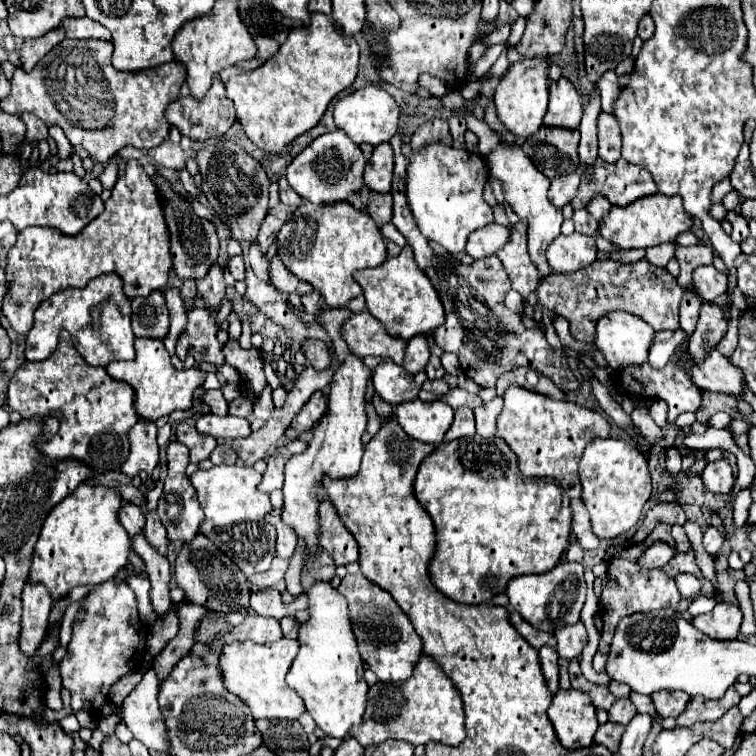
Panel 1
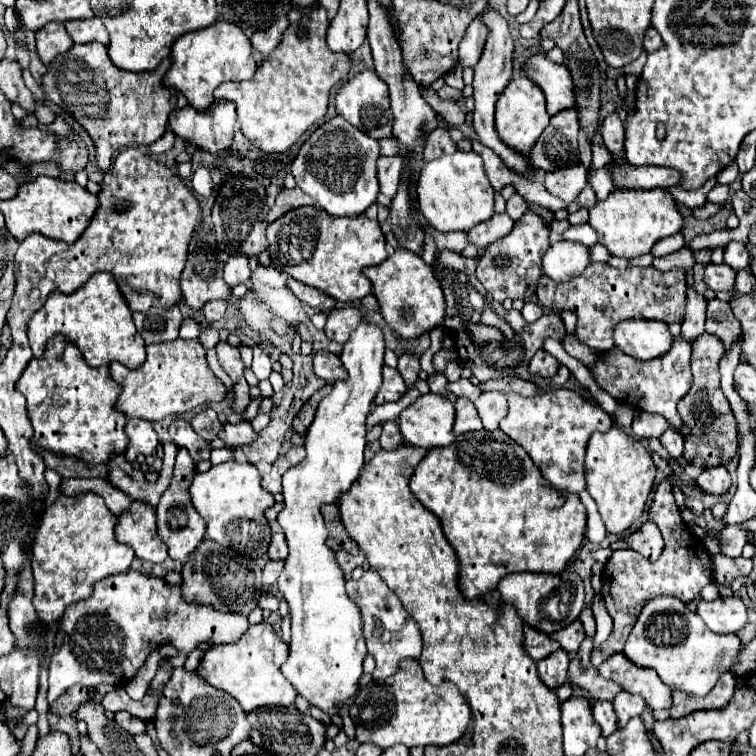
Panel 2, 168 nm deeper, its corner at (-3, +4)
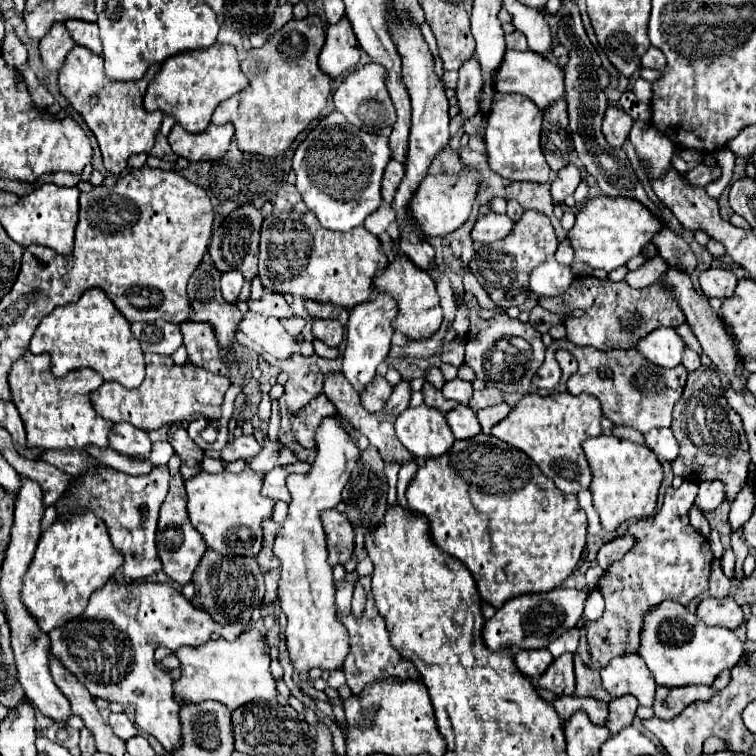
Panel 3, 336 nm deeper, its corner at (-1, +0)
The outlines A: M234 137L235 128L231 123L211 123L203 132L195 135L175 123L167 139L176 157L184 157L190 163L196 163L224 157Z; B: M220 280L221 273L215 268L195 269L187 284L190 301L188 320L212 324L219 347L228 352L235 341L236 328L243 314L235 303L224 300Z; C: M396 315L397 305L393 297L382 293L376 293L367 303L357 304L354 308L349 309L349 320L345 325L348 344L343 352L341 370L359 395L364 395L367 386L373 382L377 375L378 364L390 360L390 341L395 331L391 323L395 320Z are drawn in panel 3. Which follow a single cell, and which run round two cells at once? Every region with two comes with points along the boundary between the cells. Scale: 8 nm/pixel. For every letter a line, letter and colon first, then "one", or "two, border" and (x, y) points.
A: one
B: one
C: one

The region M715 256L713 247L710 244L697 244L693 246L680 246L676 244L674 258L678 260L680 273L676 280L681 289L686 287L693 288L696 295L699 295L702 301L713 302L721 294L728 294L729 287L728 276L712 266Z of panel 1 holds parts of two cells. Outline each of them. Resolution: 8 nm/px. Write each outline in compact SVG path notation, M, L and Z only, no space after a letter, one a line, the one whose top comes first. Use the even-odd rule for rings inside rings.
M676 244L674 258L678 260L680 273L676 280L681 289L692 287L692 274L695 269L703 265L712 265L715 256L710 244L697 244L693 246L680 246Z
M712 265L699 266L692 274L692 287L702 301L713 302L721 294L728 294L728 276Z

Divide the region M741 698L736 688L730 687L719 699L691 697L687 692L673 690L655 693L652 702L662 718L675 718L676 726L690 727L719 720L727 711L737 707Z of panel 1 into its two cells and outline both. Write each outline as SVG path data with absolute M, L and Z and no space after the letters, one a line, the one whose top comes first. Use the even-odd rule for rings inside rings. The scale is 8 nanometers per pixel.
M730 687L719 699L706 699L702 696L691 697L686 711L676 719L676 726L690 727L696 723L719 720L727 711L737 707L741 700L736 688Z
M681 690L659 691L652 695L652 702L656 712L662 718L675 718L686 711L687 704L690 703L691 696Z

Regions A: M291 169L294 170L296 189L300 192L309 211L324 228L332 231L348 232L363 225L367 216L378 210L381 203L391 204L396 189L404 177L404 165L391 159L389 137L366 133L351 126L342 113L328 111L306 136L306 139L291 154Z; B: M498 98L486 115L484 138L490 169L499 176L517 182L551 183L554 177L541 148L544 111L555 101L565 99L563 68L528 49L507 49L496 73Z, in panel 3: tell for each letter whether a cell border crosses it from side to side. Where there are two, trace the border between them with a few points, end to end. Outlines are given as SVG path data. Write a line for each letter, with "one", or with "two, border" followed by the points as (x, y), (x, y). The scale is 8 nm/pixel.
A: two, border (391, 159), (385, 165), (380, 181), (380, 195), (383, 202)
B: two, border (498, 96), (517, 92), (525, 95), (543, 111)

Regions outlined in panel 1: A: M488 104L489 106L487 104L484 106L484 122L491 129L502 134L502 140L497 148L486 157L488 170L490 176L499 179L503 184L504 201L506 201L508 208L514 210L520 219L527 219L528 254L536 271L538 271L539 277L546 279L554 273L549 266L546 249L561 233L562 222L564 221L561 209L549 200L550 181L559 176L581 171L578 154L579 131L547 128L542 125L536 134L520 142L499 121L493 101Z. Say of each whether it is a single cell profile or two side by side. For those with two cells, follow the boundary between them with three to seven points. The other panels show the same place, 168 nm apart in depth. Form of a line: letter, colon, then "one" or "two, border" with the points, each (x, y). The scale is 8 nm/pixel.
A: two, border (521, 142), (524, 154), (550, 180)

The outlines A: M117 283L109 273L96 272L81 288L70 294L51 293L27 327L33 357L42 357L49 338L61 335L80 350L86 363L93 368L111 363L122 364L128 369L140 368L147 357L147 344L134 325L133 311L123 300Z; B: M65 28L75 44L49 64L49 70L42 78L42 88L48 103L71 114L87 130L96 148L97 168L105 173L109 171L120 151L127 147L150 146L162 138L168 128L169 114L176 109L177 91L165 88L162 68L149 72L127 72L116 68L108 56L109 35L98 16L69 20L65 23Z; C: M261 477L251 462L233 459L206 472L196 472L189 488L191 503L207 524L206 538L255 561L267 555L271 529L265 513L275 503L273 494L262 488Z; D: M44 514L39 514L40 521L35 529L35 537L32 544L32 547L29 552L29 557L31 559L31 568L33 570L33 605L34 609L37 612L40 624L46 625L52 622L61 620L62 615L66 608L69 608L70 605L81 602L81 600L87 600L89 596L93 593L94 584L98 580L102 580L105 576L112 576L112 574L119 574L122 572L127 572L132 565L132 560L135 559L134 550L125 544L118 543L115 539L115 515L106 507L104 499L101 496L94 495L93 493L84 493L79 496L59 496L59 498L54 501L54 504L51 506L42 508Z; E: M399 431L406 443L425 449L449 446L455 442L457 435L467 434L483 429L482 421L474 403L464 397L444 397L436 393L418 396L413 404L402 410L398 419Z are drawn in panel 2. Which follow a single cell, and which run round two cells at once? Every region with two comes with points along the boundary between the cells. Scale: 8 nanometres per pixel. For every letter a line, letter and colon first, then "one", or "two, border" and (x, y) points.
A: one
B: two, border (75, 43), (95, 40), (106, 45)
C: one
D: one
E: two, border (454, 400), (452, 433), (455, 436)

